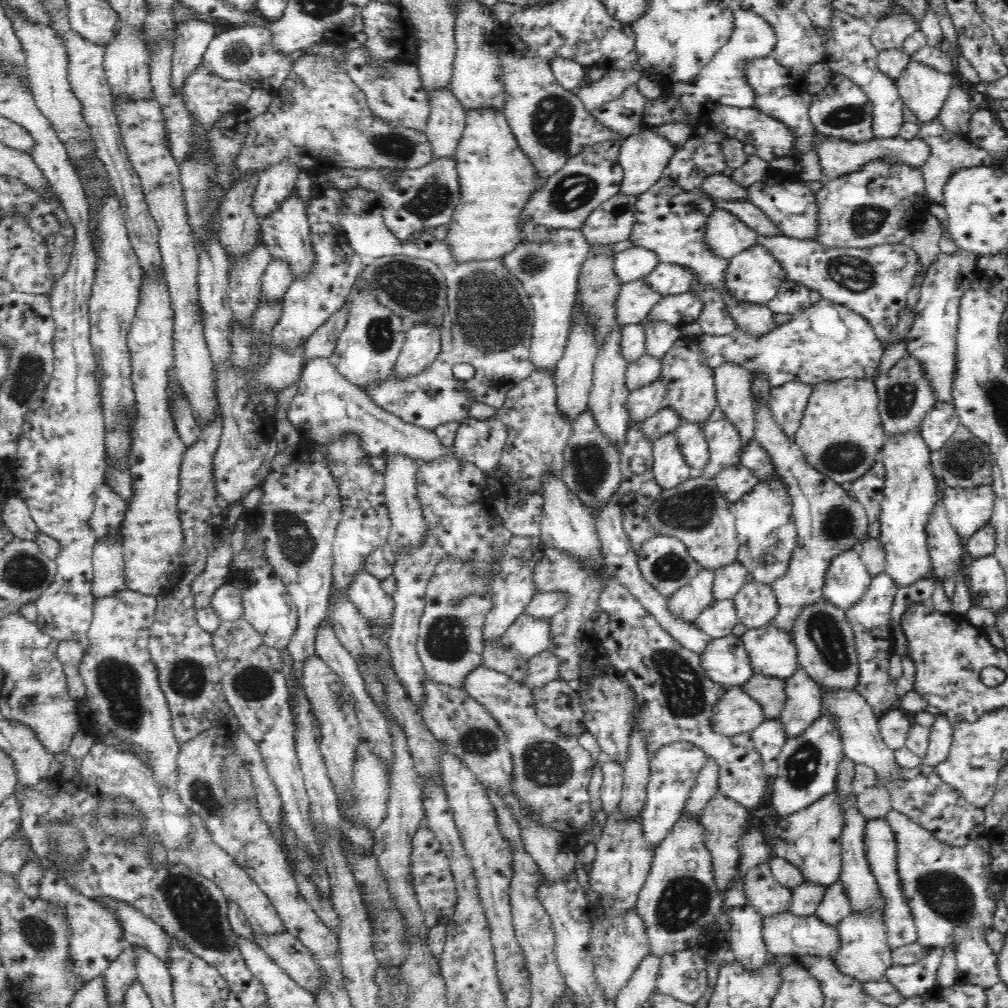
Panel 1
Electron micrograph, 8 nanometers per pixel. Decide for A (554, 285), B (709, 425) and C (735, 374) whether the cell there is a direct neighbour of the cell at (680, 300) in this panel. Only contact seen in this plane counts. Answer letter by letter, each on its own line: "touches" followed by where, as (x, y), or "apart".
A: apart
B: apart
C: apart

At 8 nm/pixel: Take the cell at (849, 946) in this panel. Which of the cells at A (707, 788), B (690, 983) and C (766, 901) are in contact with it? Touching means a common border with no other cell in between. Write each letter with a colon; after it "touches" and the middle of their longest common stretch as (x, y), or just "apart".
A: apart
B: apart
C: apart

